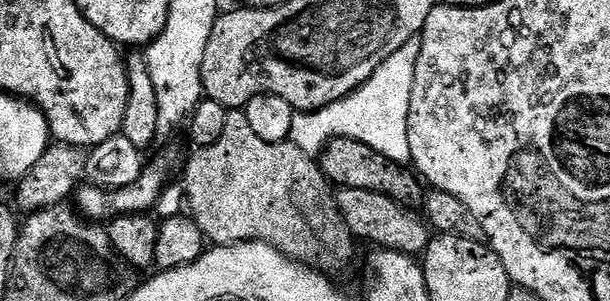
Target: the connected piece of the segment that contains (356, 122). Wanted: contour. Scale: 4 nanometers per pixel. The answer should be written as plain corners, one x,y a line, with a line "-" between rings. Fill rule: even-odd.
417,38
399,46
399,50
395,50
387,62
377,67
373,77
362,88
356,88
351,95
317,112
297,112
291,122
289,140
299,146
303,154
317,158
325,149
325,143
336,136
355,138
388,160
408,165
411,161
411,142
407,142
407,118
411,110
415,62
419,62
420,49
421,42

